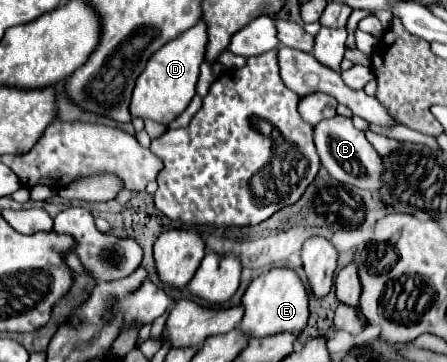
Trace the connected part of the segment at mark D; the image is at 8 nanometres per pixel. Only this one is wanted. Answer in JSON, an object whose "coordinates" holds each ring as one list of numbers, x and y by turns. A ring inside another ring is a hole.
{"coordinates":[[199,22,193,28,185,30,181,36,177,36,175,40,167,42,163,48,159,48,135,82,131,98,131,116,143,120,149,118,163,126,173,122,187,108,189,100,195,96,199,66,205,58,205,44,207,44,205,24]]}

